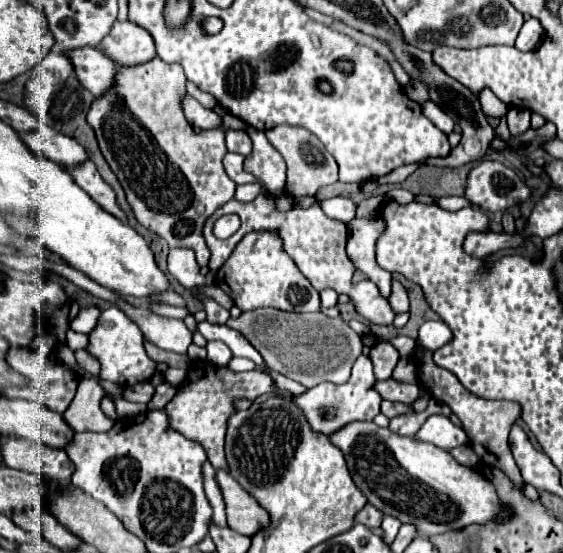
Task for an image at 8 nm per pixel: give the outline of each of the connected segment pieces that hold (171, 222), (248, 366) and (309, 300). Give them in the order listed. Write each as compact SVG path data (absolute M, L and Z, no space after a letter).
M160 57L142 63L140 67L120 67L116 63L116 87L96 97L88 111L88 125L94 129L100 151L108 161L110 169L116 173L118 181L126 191L126 199L138 219L138 223L152 233L166 239L170 247L188 247L196 253L200 267L208 265L210 249L204 243L202 227L206 219L224 203L234 199L236 183L226 175L222 167L222 157L226 153L226 143L222 137L196 137L193 126L186 121L182 109L186 75L178 63L164 63Z
M233 357L228 368L234 372L249 371L255 368L255 364L248 359Z
M248 233L234 247L228 261L216 271L216 283L234 299L242 311L258 307L274 307L280 311L320 311L320 295L300 273L282 249L282 241L274 233Z

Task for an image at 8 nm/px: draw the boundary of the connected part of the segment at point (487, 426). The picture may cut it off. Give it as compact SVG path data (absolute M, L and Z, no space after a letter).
M432 353L424 355L424 359L416 359L416 363L420 363L418 365L419 383L427 389L434 399L444 401L452 409L452 413L462 421L462 425L468 433L468 441L474 447L474 451L476 451L476 447L482 447L486 463L490 467L494 465L494 467L502 469L522 489L522 475L518 471L518 465L514 463L514 457L512 457L510 445L508 445L508 433L510 433L512 425L520 419L522 407L516 401L486 401L486 399L472 395L470 391L466 391L462 387L462 383L456 379L456 375L434 365Z

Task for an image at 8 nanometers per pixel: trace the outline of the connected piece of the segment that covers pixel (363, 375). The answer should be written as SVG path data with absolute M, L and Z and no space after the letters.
M360 355L354 363L352 377L346 383L342 383L342 385L320 383L312 389L306 389L300 395L292 395L292 403L296 403L296 407L300 407L300 411L308 419L312 431L330 437L340 427L344 427L352 421L372 421L380 413L382 397L374 389L374 385L376 385L376 377L372 371L372 361L368 355Z

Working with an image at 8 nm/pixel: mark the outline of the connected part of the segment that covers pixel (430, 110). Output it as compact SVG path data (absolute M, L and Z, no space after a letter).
M426 101L424 105L422 105L422 111L424 111L424 115L440 129L440 131L444 131L444 133L452 133L455 126L455 120L448 113L444 113L434 101Z

